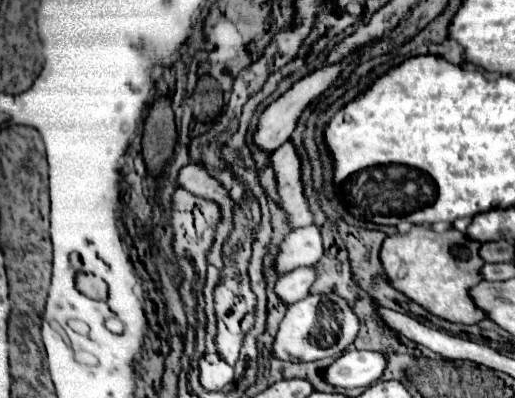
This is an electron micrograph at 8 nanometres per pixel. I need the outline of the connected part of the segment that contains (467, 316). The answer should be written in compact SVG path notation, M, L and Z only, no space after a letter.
M462 216L454 222L431 225L413 224L406 234L392 234L382 244L382 264L392 286L432 314L462 324L478 324L486 318L486 312L478 308L468 294L468 290L482 280L484 266L480 242L468 238L465 233L473 217Z

